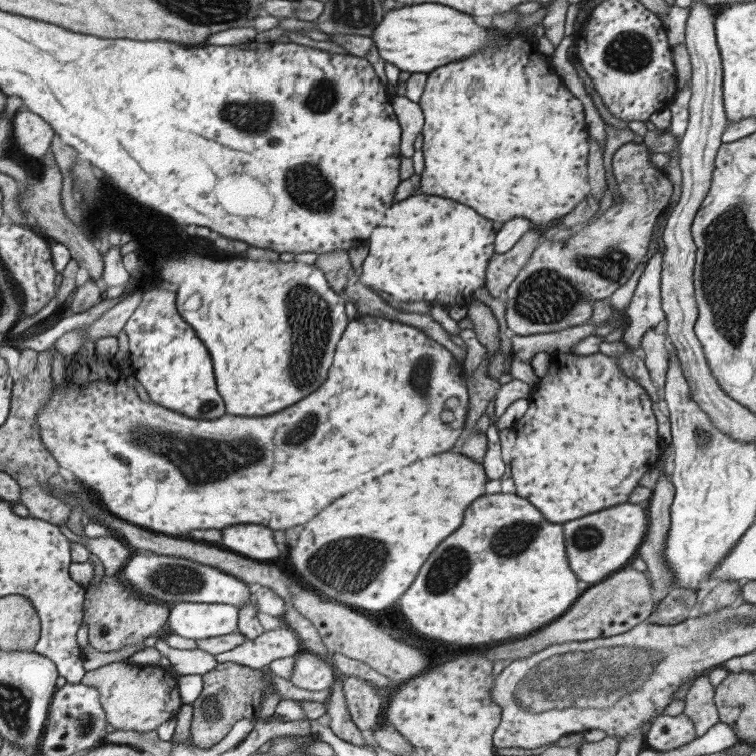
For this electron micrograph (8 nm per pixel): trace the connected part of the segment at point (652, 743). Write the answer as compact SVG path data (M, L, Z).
M684 713L678 716L658 715L653 718L649 731L644 735L644 742L647 748L656 751L668 752L676 750L685 744L690 744L695 739L694 723Z

